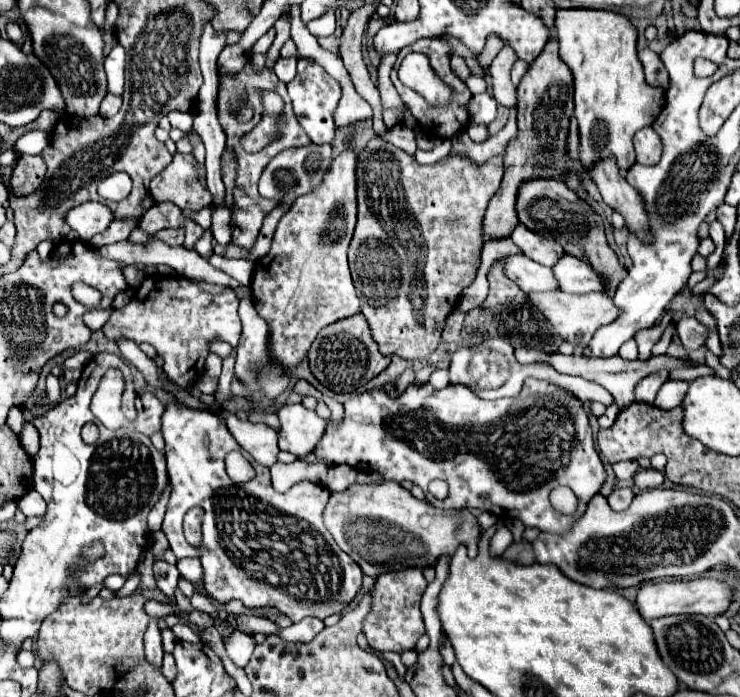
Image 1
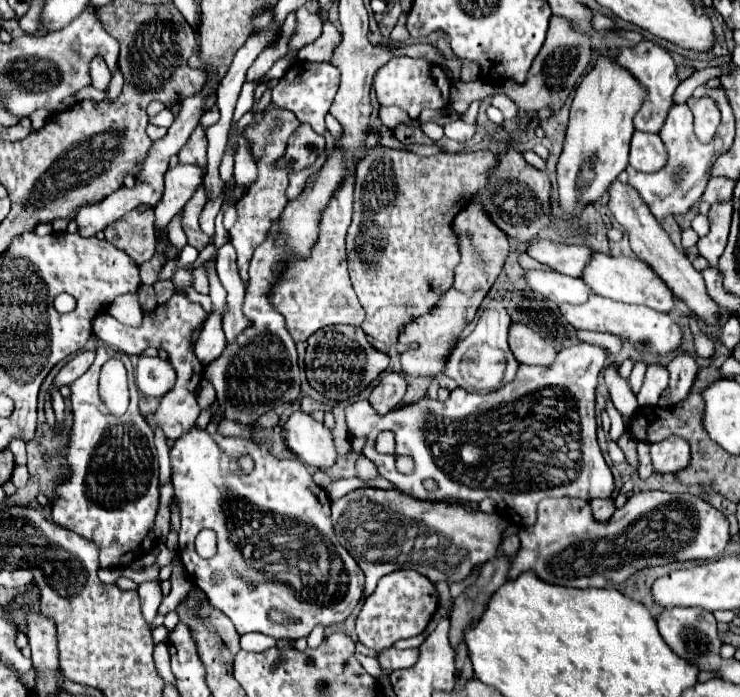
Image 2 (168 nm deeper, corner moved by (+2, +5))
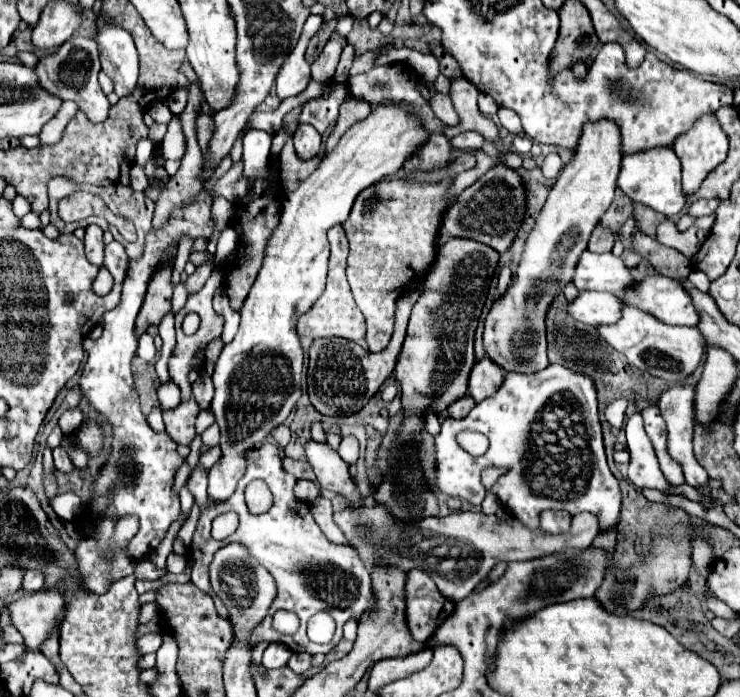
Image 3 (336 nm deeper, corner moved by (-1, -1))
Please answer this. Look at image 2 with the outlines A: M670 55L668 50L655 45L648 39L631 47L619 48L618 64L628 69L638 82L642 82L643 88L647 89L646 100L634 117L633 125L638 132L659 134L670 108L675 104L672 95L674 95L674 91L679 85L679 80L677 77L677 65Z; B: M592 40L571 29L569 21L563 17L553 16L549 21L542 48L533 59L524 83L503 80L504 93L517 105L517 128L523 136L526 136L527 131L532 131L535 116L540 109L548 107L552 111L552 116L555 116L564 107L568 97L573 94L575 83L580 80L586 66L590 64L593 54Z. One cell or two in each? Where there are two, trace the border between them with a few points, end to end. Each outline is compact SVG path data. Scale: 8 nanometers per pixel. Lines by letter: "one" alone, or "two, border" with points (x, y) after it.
A: one
B: one

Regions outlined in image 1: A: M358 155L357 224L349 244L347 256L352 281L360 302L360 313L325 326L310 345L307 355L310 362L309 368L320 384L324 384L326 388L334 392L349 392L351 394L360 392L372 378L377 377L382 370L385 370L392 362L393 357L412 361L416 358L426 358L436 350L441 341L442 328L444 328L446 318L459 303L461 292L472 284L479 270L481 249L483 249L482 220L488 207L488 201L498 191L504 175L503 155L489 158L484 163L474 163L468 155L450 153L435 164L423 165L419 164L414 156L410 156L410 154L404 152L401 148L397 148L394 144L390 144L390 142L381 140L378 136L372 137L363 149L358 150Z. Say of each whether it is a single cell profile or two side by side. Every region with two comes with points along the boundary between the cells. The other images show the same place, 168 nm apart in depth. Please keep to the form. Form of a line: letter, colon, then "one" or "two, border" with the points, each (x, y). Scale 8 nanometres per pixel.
A: two, border (360, 313), (367, 322), (370, 335), (377, 348), (384, 355), (388, 355), (391, 358)

